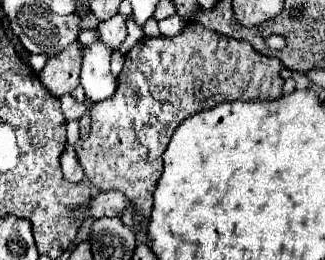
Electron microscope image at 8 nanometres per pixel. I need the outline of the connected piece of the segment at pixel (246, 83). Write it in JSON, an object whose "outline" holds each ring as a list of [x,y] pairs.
{"outline":[[[188,23],[186,29],[180,33],[180,35],[174,35],[174,37],[144,37],[140,43],[136,43],[132,47],[130,53],[126,53],[124,57],[124,69],[118,77],[118,87],[116,87],[116,93],[106,99],[106,101],[100,101],[92,107],[92,125],[90,125],[90,135],[86,139],[78,139],[74,149],[76,149],[76,155],[78,155],[78,161],[80,165],[84,167],[84,173],[88,177],[88,181],[98,187],[100,191],[108,191],[108,189],[116,189],[116,191],[122,191],[124,195],[128,195],[128,199],[132,199],[132,203],[136,203],[136,209],[140,211],[140,215],[144,215],[144,219],[150,217],[150,211],[152,211],[152,193],[156,189],[156,183],[162,175],[162,151],[166,149],[176,125],[180,125],[182,119],[202,111],[202,109],[210,109],[222,101],[234,101],[234,99],[274,99],[274,97],[280,97],[282,95],[282,85],[284,85],[284,79],[280,77],[280,69],[282,69],[282,63],[274,57],[266,57],[262,53],[258,53],[248,41],[238,41],[238,39],[232,39],[232,37],[224,37],[216,31],[208,31],[204,29],[200,23]]]}

